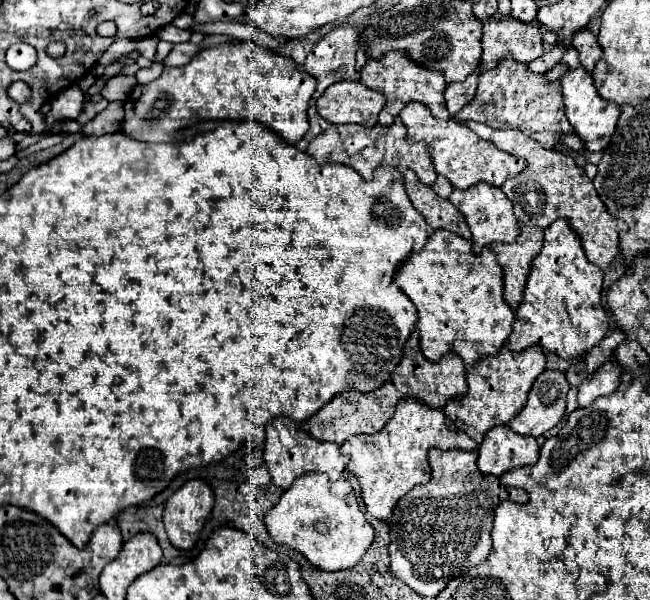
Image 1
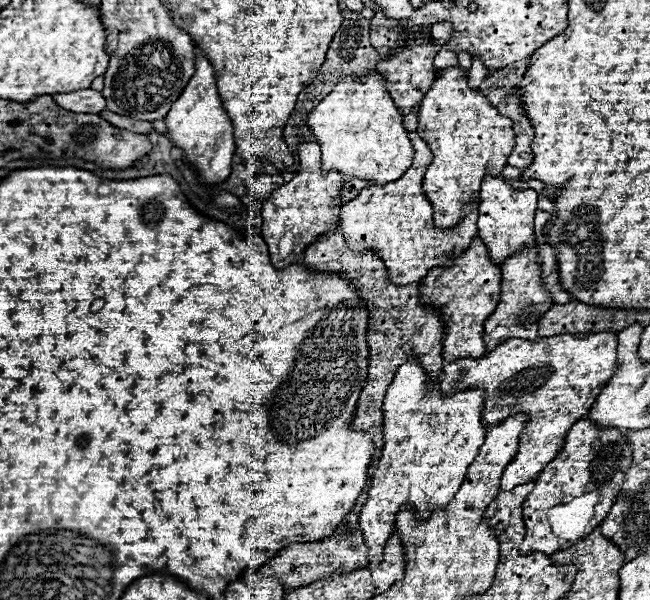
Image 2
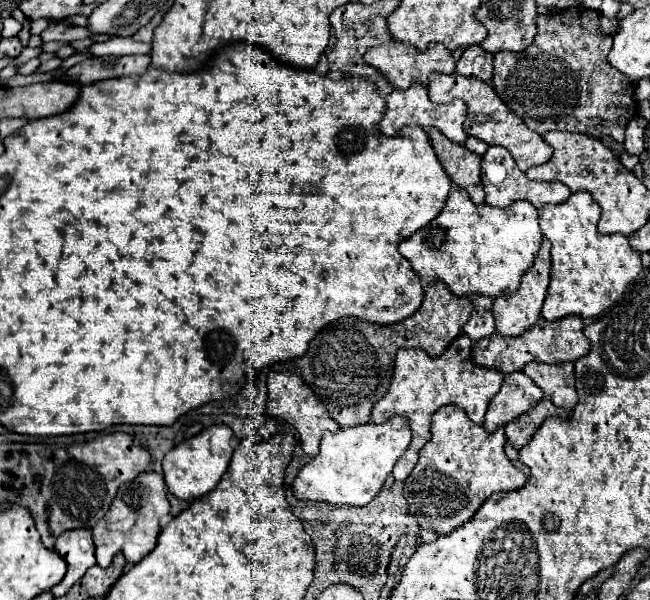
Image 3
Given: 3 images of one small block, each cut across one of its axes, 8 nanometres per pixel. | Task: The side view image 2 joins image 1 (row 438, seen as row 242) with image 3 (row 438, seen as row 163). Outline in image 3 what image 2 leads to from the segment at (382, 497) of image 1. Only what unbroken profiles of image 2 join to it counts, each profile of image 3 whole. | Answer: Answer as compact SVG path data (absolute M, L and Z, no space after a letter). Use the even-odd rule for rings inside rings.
M460 334L440 356L428 358L428 354L422 348L402 348L396 354L394 374L388 392L376 402L372 410L372 422L384 422L394 414L400 414L408 418L412 428L412 442L408 446L408 452L396 462L392 476L396 482L406 480L406 476L412 472L412 468L418 462L418 454L424 448L424 444L430 440L430 416L444 404L456 404L466 410L468 418L474 424L484 422L484 414L488 408L488 402L496 396L496 392L502 386L504 376L498 370L488 370L472 362L470 358L472 340L466 334Z

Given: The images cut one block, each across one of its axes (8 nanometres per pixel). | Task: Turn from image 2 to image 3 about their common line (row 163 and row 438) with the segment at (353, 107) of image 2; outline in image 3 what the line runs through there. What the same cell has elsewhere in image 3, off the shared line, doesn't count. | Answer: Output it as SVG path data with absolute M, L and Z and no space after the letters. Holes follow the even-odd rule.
M404 416L388 418L382 424L368 422L336 432L324 432L318 456L298 470L292 484L296 498L330 502L336 506L366 506L378 494L398 458L408 450L410 440L412 430Z

